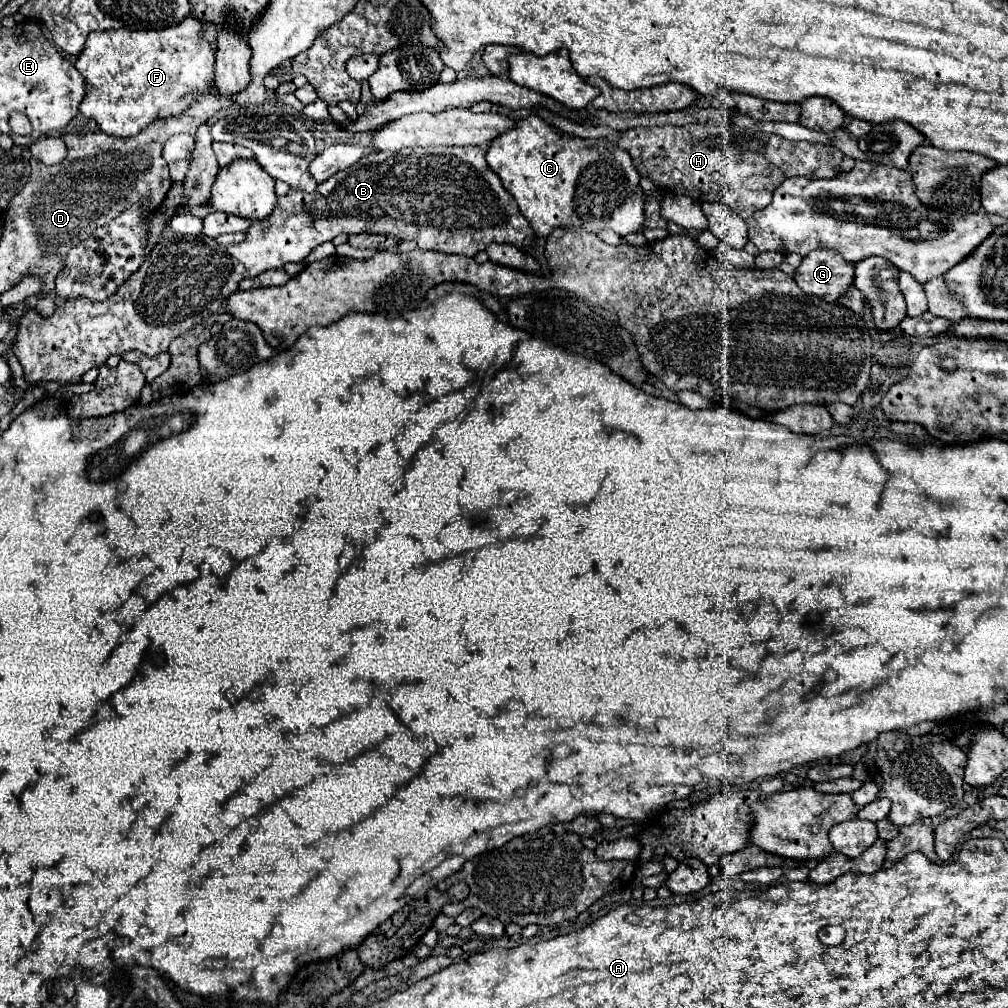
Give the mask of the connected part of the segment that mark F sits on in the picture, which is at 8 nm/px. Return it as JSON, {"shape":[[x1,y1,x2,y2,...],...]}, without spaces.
{"shape":[[185,17,181,23,167,29,151,29,151,31,101,31,91,33,85,41,83,51,77,57,75,67,85,77,87,93,79,105,81,113,87,119,97,121,99,129,113,137,131,137,143,131,151,121,177,115,193,103,197,95,209,89,209,81,213,79,215,69,215,25,203,23,197,17]]}

